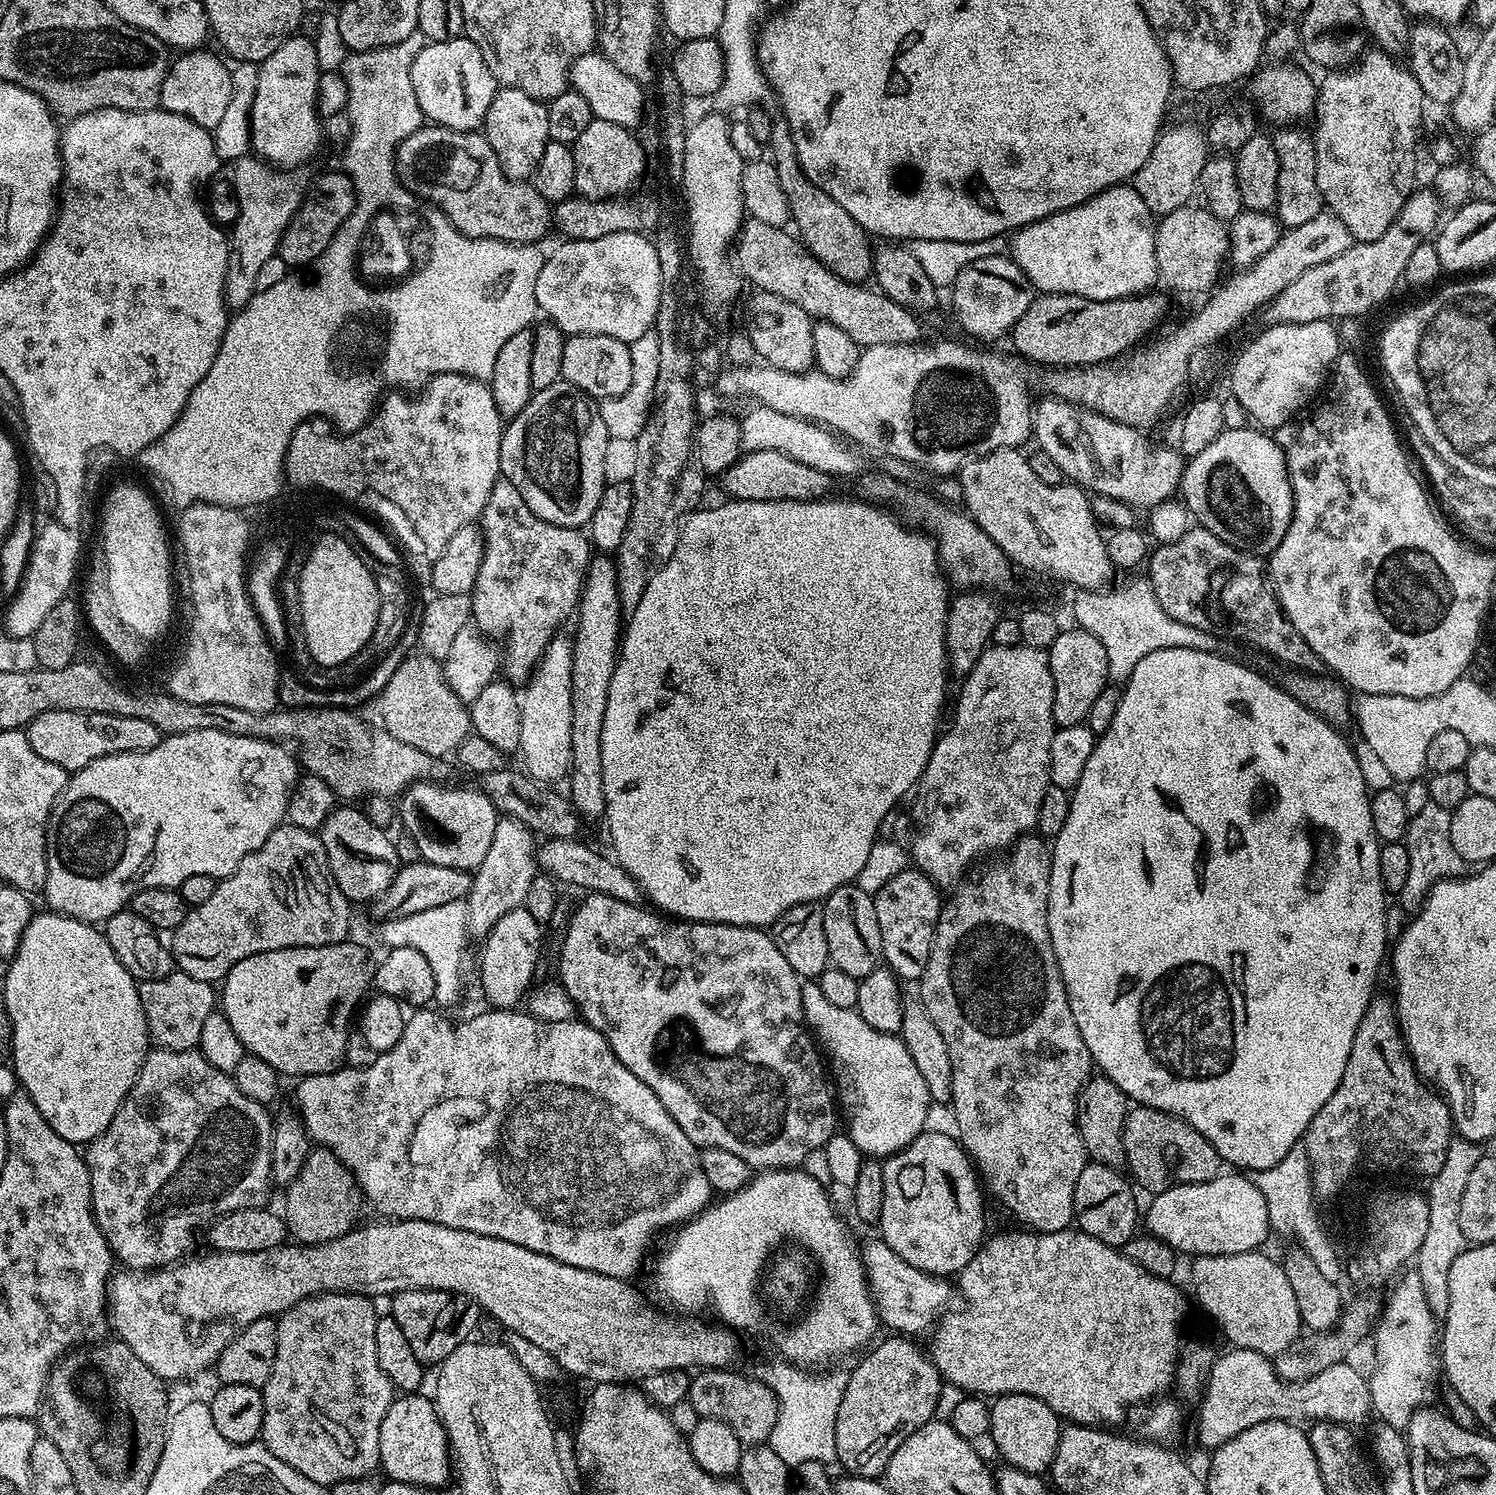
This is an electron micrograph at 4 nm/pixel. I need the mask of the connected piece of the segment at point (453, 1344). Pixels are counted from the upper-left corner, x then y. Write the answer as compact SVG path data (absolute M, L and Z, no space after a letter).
M406 1290L391 1297L390 1315L402 1326L402 1335L410 1342L410 1350L425 1366L438 1366L458 1346L469 1339L482 1317L479 1308L469 1296L459 1296L457 1292L438 1290Z

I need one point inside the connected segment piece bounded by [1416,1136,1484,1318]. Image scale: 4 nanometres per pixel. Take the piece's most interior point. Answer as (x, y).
(1444, 1242)

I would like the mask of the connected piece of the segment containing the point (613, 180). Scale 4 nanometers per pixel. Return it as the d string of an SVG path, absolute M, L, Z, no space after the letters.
M593 119L586 130L582 130L579 138L571 144L574 154L574 170L576 171L576 192L585 200L611 200L613 198L624 198L629 195L631 188L640 184L644 176L644 148L632 137L629 129L618 126L614 122Z

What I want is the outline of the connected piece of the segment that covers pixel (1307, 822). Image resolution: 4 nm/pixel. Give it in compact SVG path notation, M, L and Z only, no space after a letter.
M1167 648L1154 650L1154 654L1146 654L1146 658L1142 658L1142 662L1134 666L1134 674L1130 674L1130 678L1123 685L1118 714L1114 714L1110 730L1099 733L1090 759L1086 762L1086 770L1082 770L1082 778L1076 783L1076 787L1071 789L1070 818L1066 818L1066 826L1062 826L1050 848L1052 873L1048 895L1048 929L1060 977L1066 986L1070 1010L1074 1014L1074 1022L1078 1022L1082 1042L1086 1042L1086 1050L1090 1050L1093 1065L1103 1075L1108 1076L1110 1082L1118 1086L1118 1090L1126 1093L1129 1101L1182 1118L1190 1126L1194 1126L1194 1130L1198 1130L1198 1134L1202 1134L1202 1138L1206 1138L1210 1146L1214 1146L1225 1165L1233 1164L1236 1167L1233 1169L1254 1173L1282 1162L1282 1158L1290 1154L1292 1147L1303 1141L1314 1114L1318 1114L1318 1110L1326 1106L1326 1098L1330 1098L1330 1094L1338 1090L1338 1082L1342 1082L1342 1070L1346 1070L1346 1062L1354 1046L1354 1034L1358 1034L1358 1026L1362 1022L1364 1012L1377 991L1376 975L1380 972L1380 963L1383 960L1385 963L1390 936L1388 940L1388 912L1384 909L1386 889L1382 882L1382 870L1378 866L1382 841L1374 830L1374 818L1370 818L1370 791L1363 781L1353 745L1350 742L1348 744L1347 738L1340 733L1343 731L1337 725L1328 723L1324 717L1317 716L1306 706L1302 706L1302 702L1298 702L1298 698L1284 691L1277 681L1275 684L1274 681L1267 680L1262 673L1220 655L1219 651Z

